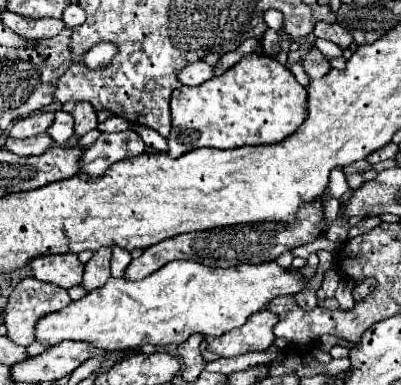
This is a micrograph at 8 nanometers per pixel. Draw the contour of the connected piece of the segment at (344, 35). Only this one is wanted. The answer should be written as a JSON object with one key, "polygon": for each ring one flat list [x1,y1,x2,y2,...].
{"polygon":[[320,21,320,23,314,25,314,35,320,37,320,39,336,43,340,49,346,49,352,43,352,35,346,29,342,29,338,23,324,23,324,21]]}

